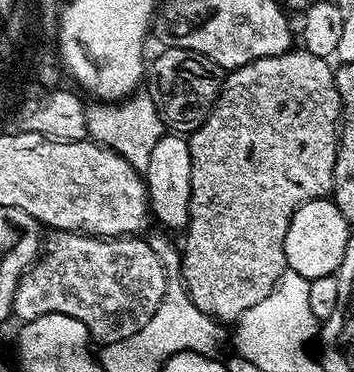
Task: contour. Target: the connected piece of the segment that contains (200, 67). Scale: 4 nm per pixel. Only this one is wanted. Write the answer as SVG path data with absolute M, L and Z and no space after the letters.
M164 47L164 52L145 68L145 91L161 118L164 129L175 134L190 134L209 118L219 96L221 70L208 56L188 48Z

